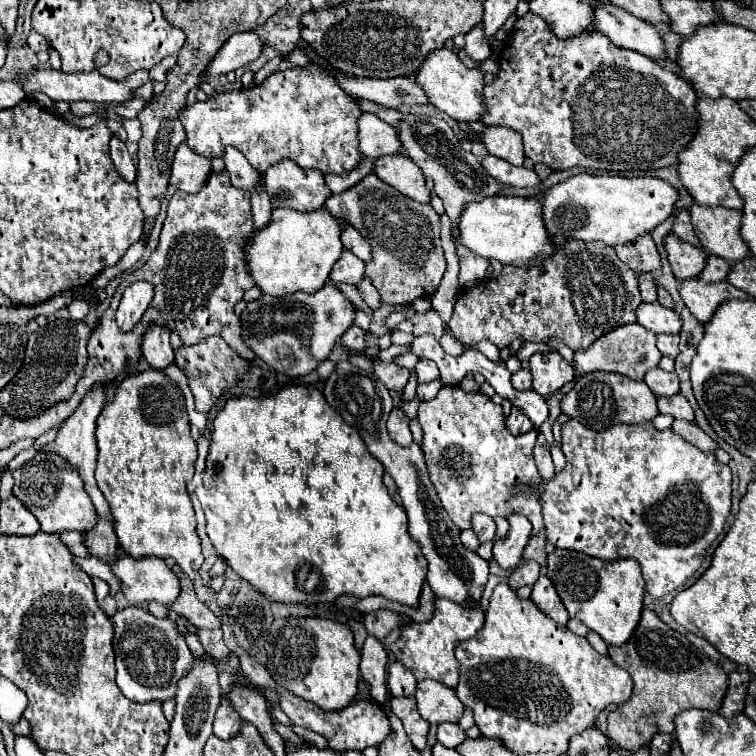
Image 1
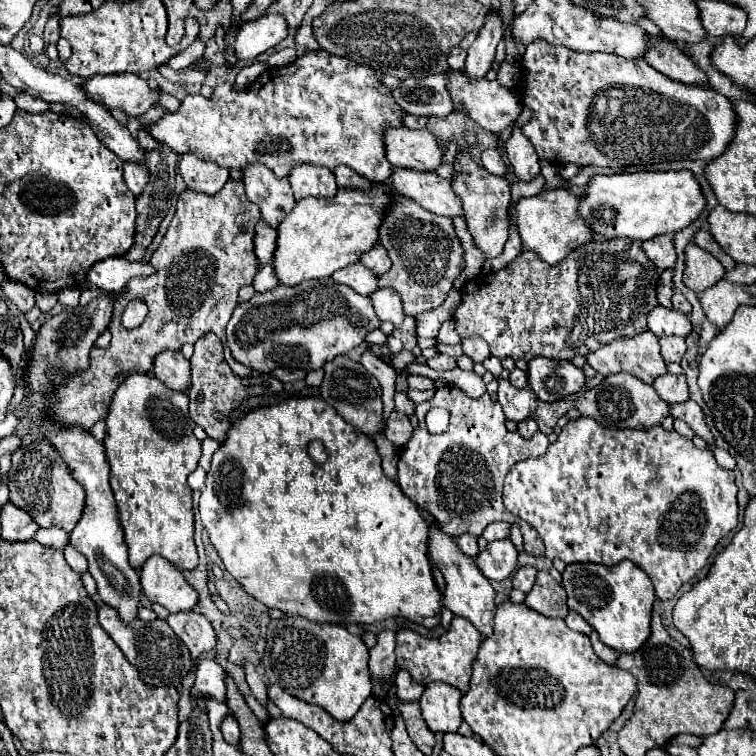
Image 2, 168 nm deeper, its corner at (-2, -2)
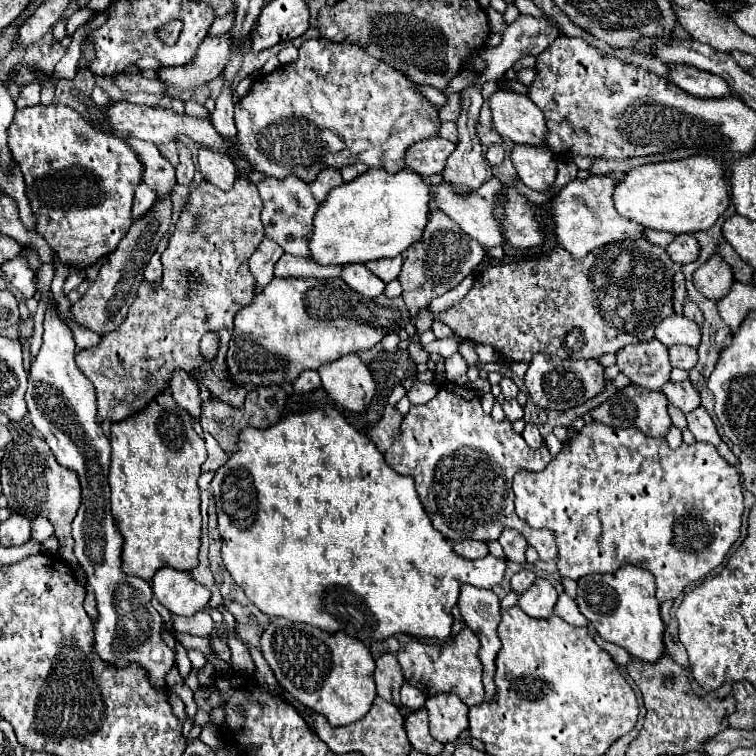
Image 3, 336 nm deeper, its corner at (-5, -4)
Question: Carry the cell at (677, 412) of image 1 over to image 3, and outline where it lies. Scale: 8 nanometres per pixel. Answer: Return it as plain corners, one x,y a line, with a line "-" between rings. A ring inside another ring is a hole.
697,407
695,411
687,413
687,429
693,433
693,437
697,441
707,441
711,445
715,445
721,453
723,459
727,459
731,465
737,465
737,457
733,455
733,451
721,441
717,429
715,429
715,423
711,419
711,415
703,409
703,407

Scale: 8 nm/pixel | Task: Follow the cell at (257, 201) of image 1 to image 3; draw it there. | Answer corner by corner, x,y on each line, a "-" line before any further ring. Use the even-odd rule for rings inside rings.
265,237
263,243
257,247
257,251
249,259
249,267
251,267
251,273
257,281
257,285
261,285
261,287
269,285
269,281
275,277
273,267
281,255
283,255
283,249
275,241

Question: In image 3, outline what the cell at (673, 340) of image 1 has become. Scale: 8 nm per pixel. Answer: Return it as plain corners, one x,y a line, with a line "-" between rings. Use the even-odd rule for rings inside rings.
673,345
669,347
669,359
671,359
671,367
679,367
679,369
693,369
697,363
697,349
691,349
687,345

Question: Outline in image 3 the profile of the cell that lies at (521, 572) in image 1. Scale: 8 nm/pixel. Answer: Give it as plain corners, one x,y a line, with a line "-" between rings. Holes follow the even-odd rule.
521,569
519,573
515,573
511,577
511,589
519,595
519,593
527,591
533,585
533,581
535,581
535,573
529,571
529,569

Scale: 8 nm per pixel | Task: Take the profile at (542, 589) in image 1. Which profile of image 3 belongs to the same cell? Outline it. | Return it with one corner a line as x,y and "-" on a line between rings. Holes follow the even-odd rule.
537,579
523,595
519,595
517,605
529,615
529,617
551,617
553,615
553,605
557,601
557,591
555,587
545,581

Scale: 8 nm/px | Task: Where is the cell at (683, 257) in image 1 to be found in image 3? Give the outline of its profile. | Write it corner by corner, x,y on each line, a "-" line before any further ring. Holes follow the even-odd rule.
715,253
705,265
701,265
695,271
695,287
707,299
713,299
713,301
723,299
729,293
731,285
735,283
731,267
727,263
723,263
723,261
725,259

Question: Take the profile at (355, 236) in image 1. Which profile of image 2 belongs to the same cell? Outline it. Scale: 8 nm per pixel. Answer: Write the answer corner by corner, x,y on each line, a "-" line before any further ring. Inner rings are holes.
380,243
372,245
370,251
362,253
360,261
362,261
364,267
368,267
368,269
370,269
372,273
376,273
376,275
386,273
386,271
390,269
390,265
392,265
390,259
388,259
388,255
386,255
386,249
384,249

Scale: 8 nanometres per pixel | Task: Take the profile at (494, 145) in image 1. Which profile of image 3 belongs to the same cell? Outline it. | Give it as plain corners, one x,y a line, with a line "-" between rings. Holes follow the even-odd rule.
515,145
511,159
523,185
533,191
549,191
553,187
557,177
557,161
551,151
541,147
535,149
527,145

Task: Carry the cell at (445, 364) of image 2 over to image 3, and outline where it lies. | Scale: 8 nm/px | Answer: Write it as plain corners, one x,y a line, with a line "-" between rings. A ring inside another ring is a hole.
459,353
451,355
445,361
445,369
447,369
447,379
451,383
459,383
463,387
469,385
469,379
467,379
467,363
465,363
465,359

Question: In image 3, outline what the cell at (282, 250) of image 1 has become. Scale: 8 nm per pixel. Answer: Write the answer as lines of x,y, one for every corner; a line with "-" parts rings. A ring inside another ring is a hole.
369,169
351,183
331,191
327,201
321,203
311,237
311,259
321,265
349,265
397,257
423,237
429,201
429,185
413,169
393,175
385,169

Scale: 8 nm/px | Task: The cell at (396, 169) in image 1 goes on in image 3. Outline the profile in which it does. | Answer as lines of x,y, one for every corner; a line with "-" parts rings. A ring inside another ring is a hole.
497,177
489,179
487,183
483,183
479,187
479,191
475,191
475,193
471,193
467,197
459,197
459,195
451,193
449,183
441,183
439,187
431,187
431,191
435,193
437,207
443,213
447,213
455,223
459,223
459,227
467,235
471,235
473,239
477,239
483,247
499,247
499,245
505,243
503,231
501,231
501,223
499,223
499,219
495,219
495,205
505,201
505,185

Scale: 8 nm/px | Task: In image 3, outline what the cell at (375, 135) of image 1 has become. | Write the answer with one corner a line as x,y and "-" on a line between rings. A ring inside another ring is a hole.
431,137
421,143
415,143
405,155
407,167
411,167
413,171
417,171
419,175
423,175
427,179
427,177
443,171
445,161
455,151
455,147
457,147
457,143
443,139
443,137

